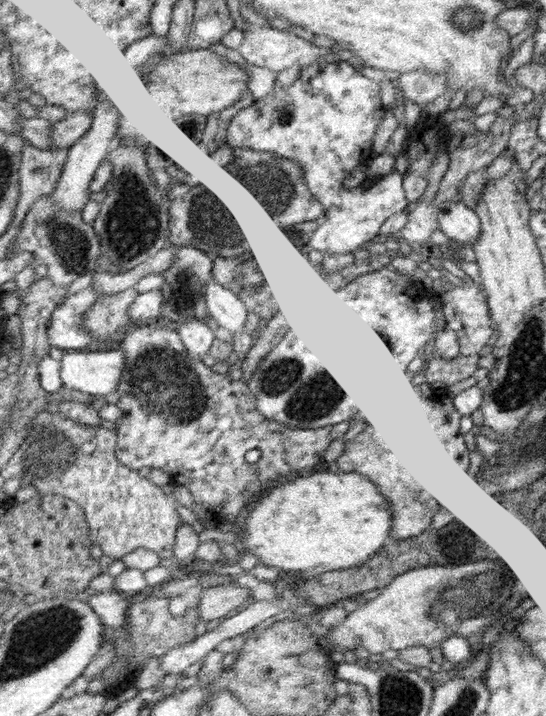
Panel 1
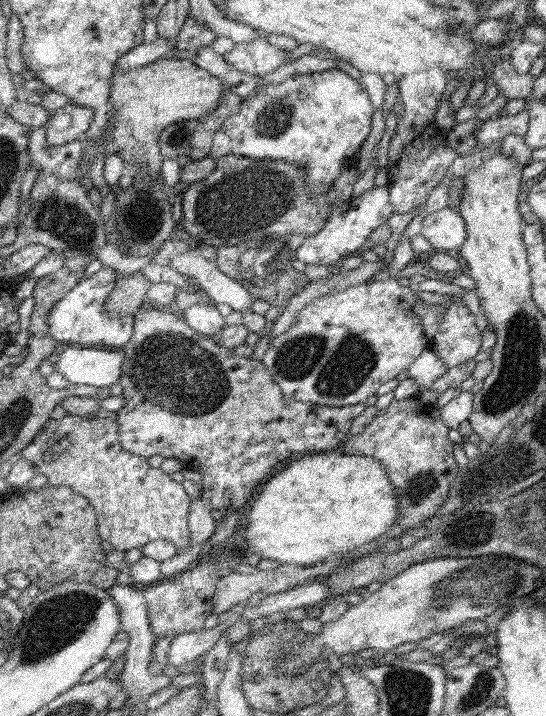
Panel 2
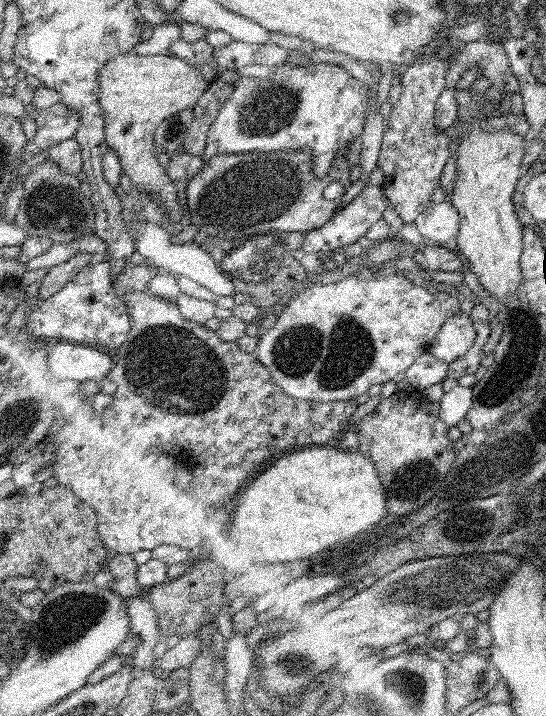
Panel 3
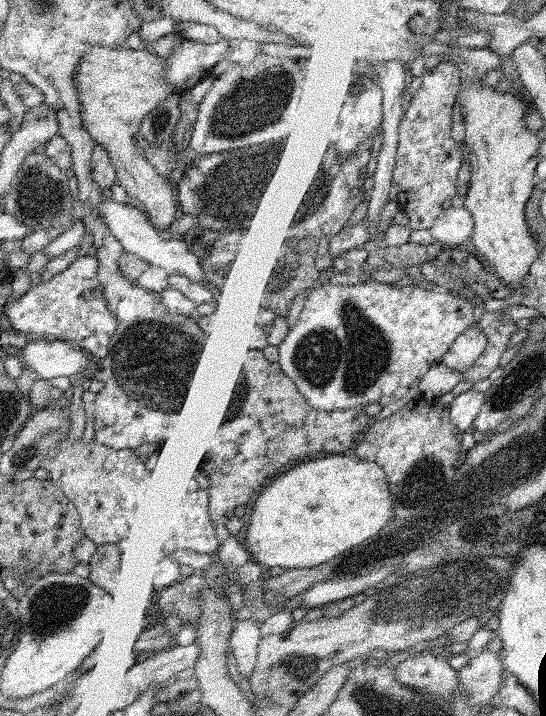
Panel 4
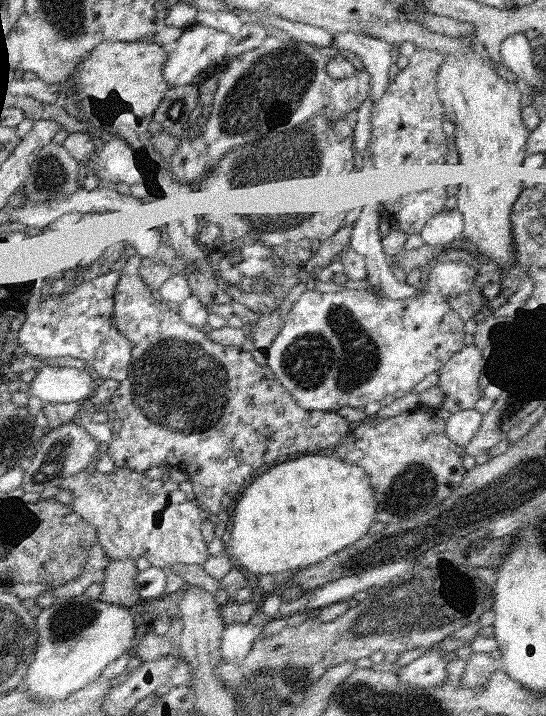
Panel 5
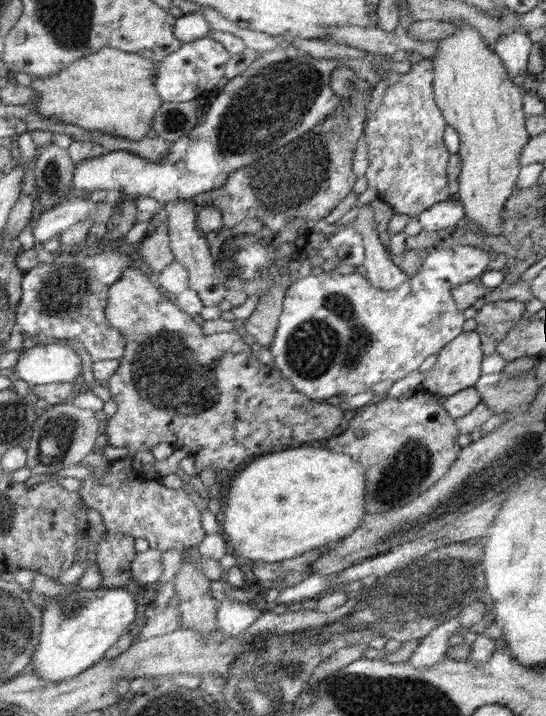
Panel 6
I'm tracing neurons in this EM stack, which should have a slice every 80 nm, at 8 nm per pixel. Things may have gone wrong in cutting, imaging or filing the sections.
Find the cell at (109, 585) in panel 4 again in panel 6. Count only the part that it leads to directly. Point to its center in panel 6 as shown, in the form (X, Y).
(115, 553)

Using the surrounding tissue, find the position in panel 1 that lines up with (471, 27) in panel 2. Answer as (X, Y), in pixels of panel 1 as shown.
(482, 17)

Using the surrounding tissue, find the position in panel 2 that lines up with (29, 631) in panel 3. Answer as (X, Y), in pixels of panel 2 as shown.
(25, 627)

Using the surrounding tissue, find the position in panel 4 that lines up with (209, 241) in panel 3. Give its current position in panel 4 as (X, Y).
(195, 238)

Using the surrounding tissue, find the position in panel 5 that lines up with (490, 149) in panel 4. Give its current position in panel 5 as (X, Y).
(479, 139)

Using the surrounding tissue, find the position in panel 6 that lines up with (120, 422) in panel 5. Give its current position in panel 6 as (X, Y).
(118, 405)

